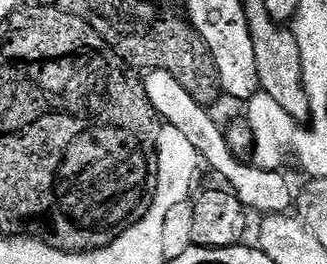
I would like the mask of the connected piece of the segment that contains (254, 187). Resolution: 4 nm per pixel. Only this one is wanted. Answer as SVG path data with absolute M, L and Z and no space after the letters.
M148 71L144 77L145 93L149 102L165 123L174 126L196 148L200 157L224 179L225 184L241 199L249 210L258 211L260 215L286 213L294 203L294 191L279 170L262 169L252 163L237 160L228 150L223 128L212 119L210 111L199 104L191 95L166 71Z

